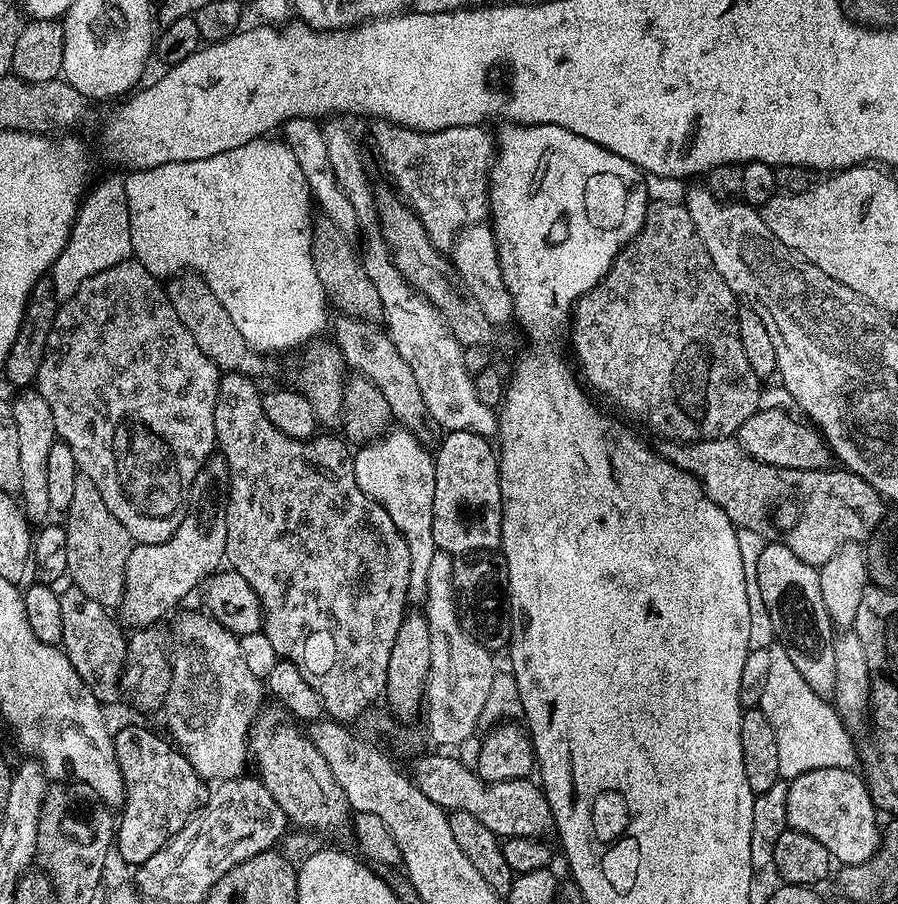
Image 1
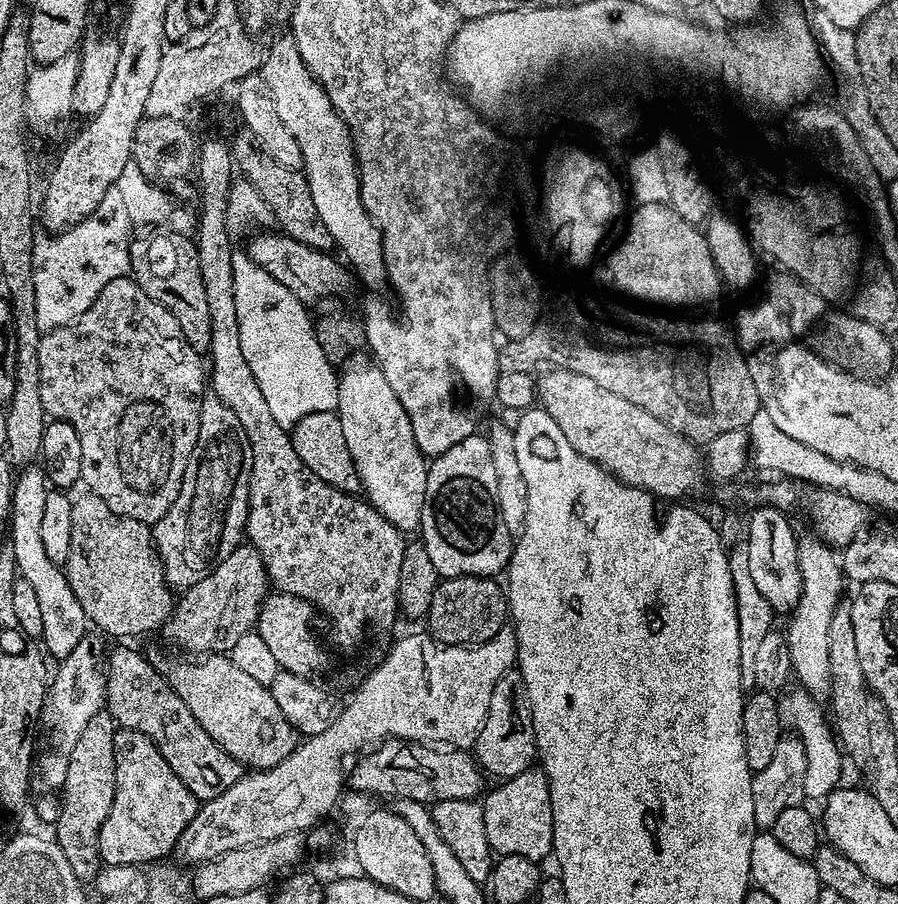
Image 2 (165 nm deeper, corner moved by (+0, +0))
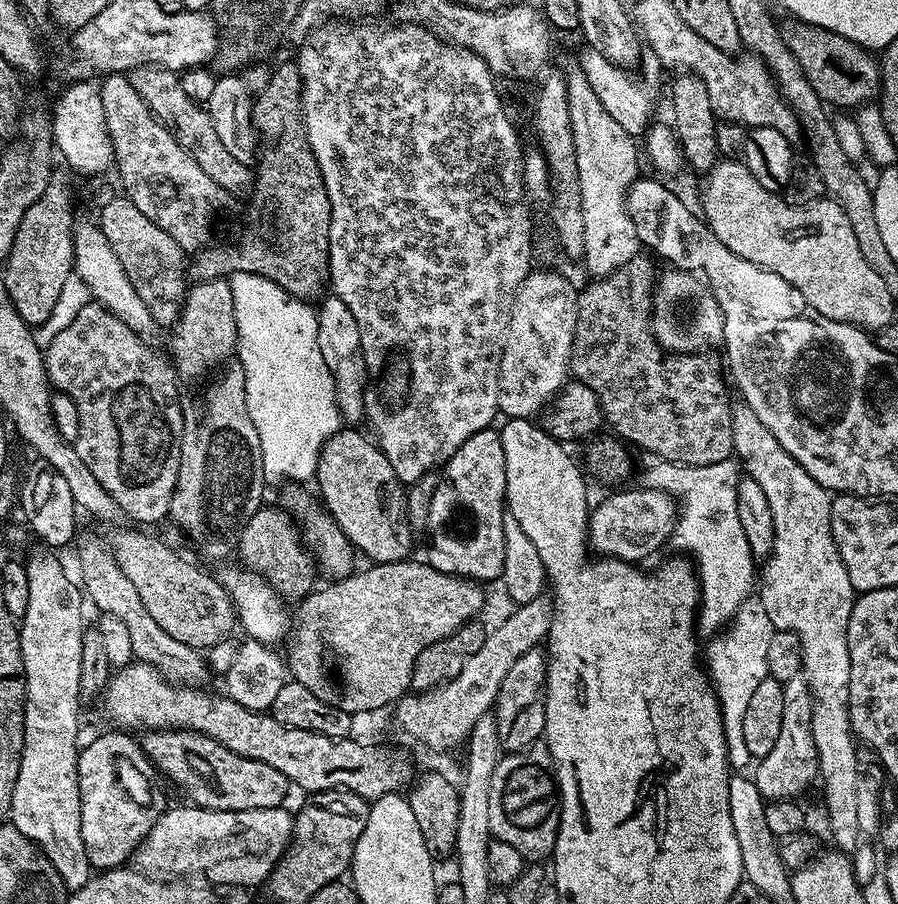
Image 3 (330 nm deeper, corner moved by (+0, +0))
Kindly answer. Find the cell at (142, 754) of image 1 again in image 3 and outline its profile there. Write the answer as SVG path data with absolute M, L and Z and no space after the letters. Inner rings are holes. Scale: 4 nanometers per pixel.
M107 730L96 736L78 752L78 790L80 791L80 813L82 814L82 846L86 846L86 858L96 870L118 868L133 859L140 843L162 815L156 788L152 785L154 769L141 741L124 730Z

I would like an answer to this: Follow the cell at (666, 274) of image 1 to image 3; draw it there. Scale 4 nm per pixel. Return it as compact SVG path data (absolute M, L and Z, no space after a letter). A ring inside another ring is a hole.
M639 254L626 262L625 265L622 265L620 269L614 270L608 276L593 279L590 282L593 284L588 284L584 289L582 287L579 289L577 295L577 326L572 346L571 375L575 379L581 380L586 386L590 386L590 390L594 390L594 394L600 403L600 408L604 412L607 427L609 429L612 427L613 430L611 429L611 431L621 441L627 442L629 445L637 444L638 447L645 448L648 452L653 452L656 458L673 466L697 468L698 466L710 466L714 462L722 462L729 459L734 452L732 447L732 410L734 400L728 397L729 385L726 380L726 385L724 385L724 380L720 377L720 372L716 369L715 362L710 358L711 355L669 354L656 343L656 337L652 334L652 293L658 279L658 268L655 268L647 258L649 259L647 255Z

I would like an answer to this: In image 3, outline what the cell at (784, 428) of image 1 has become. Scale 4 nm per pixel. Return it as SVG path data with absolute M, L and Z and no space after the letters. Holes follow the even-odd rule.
M641 486L630 492L624 490L612 490L608 497L600 505L591 509L588 517L588 538L593 553L604 558L614 560L626 560L629 562L644 562L647 556L652 556L663 544L669 543L672 531L676 528L676 517L678 515L678 504L673 493L664 492L661 488L650 488Z

